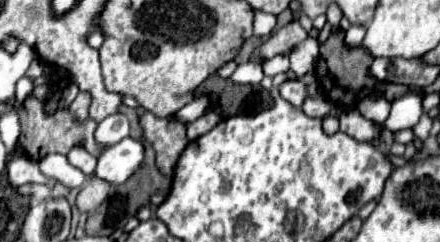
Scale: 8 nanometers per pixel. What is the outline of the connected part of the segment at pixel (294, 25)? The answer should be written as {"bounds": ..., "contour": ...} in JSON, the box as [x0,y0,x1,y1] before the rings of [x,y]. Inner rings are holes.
{"bounds":[251,18,307,60],"contour":[[[295,18],[291,24],[283,26],[277,34],[273,34],[267,42],[263,42],[257,52],[253,54],[251,60],[267,60],[273,58],[277,54],[287,54],[291,52],[299,42],[303,42],[307,38],[307,32],[301,30],[299,20]]]}

